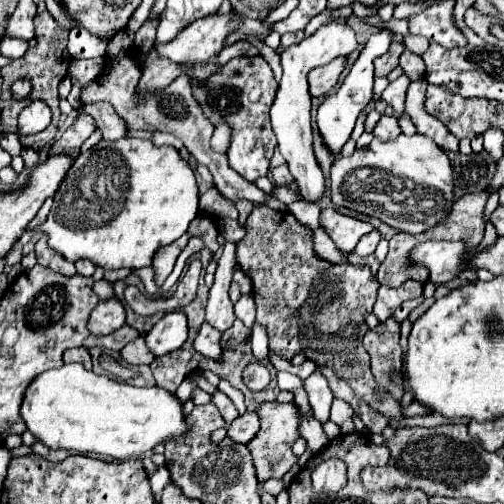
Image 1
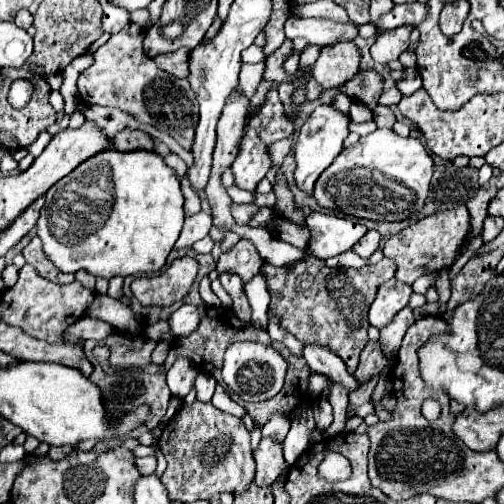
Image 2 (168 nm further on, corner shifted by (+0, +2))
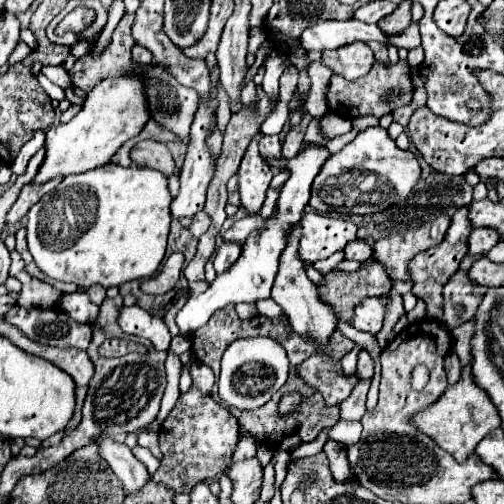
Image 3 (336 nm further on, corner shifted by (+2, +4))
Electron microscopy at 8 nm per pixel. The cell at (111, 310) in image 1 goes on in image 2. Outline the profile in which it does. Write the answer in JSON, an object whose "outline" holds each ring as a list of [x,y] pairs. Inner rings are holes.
{"outline":[[[81,317],[77,319],[73,325],[67,327],[65,335],[67,339],[73,343],[75,339],[93,339],[93,341],[103,341],[107,339],[115,329],[107,323],[107,321],[101,321],[101,319],[95,319],[95,317]]]}

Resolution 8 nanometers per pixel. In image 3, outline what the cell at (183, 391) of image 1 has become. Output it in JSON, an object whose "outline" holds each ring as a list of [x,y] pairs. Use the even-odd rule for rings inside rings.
{"outline":[[[143,431],[138,435],[138,445],[142,447],[149,447],[157,459],[161,459],[161,451],[159,448],[159,433],[154,431]]]}

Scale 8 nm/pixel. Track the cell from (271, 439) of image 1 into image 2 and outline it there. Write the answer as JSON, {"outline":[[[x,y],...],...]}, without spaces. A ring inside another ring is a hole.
{"outline":[[[273,437],[261,439],[259,447],[255,449],[255,463],[257,463],[255,485],[259,487],[273,485],[279,479],[279,475],[287,473],[289,469],[289,463],[283,457],[283,441],[277,441]]]}

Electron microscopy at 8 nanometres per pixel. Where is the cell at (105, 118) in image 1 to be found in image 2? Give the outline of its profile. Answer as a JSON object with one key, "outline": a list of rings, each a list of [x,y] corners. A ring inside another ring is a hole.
{"outline":[[[125,127],[113,137],[113,147],[119,151],[135,151],[135,149],[153,149],[153,141],[147,133],[139,129]]]}

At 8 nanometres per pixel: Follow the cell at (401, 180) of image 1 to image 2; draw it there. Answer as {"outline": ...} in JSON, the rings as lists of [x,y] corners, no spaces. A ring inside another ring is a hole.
{"outline":[[[377,129],[361,137],[321,173],[313,197],[321,207],[373,221],[413,219],[425,205],[431,191],[435,163],[417,137],[399,137],[391,129]]]}

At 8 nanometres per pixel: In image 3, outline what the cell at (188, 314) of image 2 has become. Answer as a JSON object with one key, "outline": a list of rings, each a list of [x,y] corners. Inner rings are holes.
{"outline":[[[307,147],[303,153],[299,153],[297,157],[292,159],[281,158],[276,160],[272,157],[266,159],[266,163],[272,167],[287,168],[291,171],[289,181],[283,185],[283,191],[277,199],[277,211],[265,219],[265,227],[259,231],[253,231],[247,241],[243,243],[243,251],[239,255],[239,259],[221,275],[217,275],[217,279],[209,285],[209,289],[205,293],[199,295],[191,295],[189,301],[183,305],[183,309],[175,315],[175,323],[179,327],[181,335],[191,335],[193,331],[197,331],[199,327],[203,327],[209,317],[231,303],[255,303],[259,299],[267,299],[279,269],[279,257],[283,253],[283,249],[287,247],[287,239],[289,239],[289,231],[293,227],[299,225],[301,215],[303,215],[303,207],[309,201],[309,191],[311,191],[311,183],[315,179],[315,175],[319,173],[319,169],[323,167],[323,163],[327,161],[329,151],[325,147]]]}

